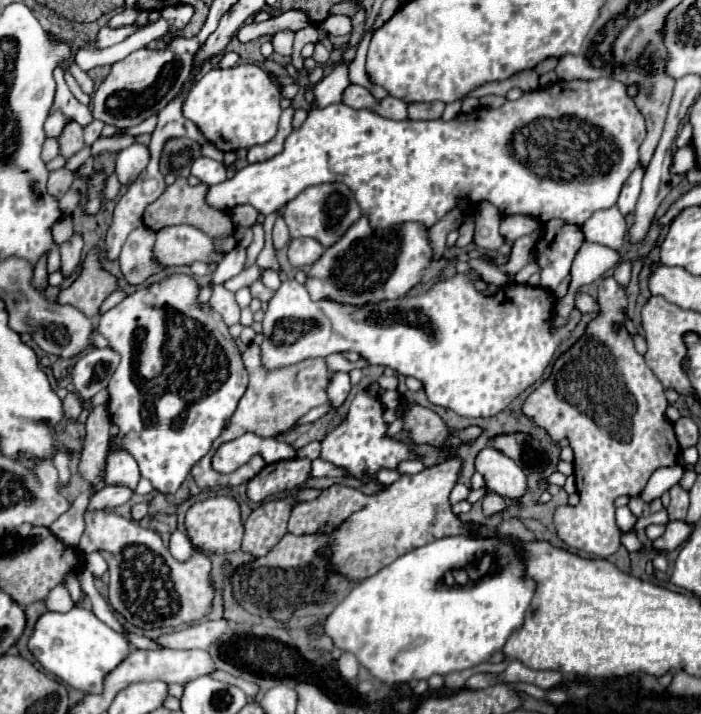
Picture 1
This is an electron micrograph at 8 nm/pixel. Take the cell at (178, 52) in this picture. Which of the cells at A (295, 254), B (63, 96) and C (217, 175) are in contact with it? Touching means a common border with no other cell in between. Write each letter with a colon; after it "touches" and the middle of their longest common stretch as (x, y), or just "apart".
A: apart
B: touches (91, 112)
C: apart

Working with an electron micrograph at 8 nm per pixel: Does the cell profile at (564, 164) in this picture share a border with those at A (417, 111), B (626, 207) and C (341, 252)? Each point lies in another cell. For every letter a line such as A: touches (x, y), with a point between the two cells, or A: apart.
A: touches (424, 119)
B: touches (624, 182)
C: touches (393, 224)

